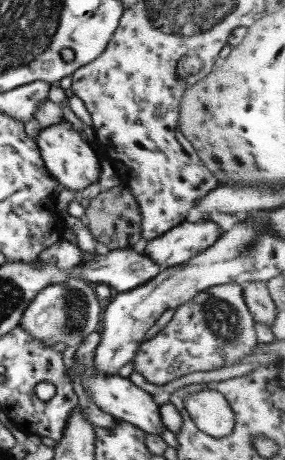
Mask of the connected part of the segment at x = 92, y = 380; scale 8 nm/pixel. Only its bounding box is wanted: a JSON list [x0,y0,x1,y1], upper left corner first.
[73,332,163,435]

